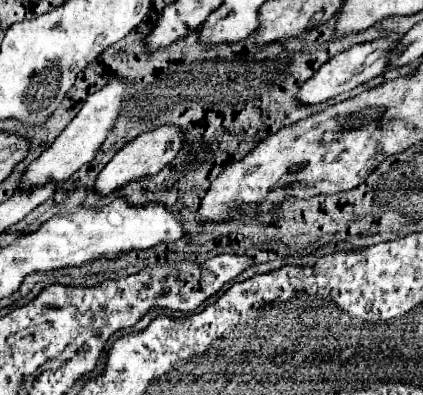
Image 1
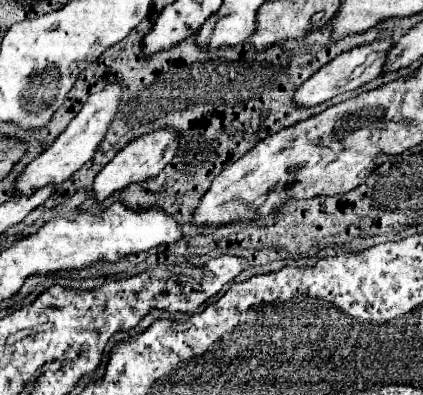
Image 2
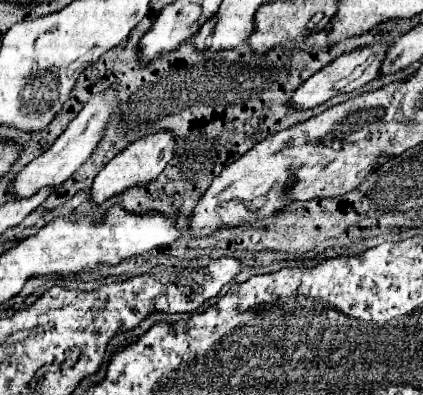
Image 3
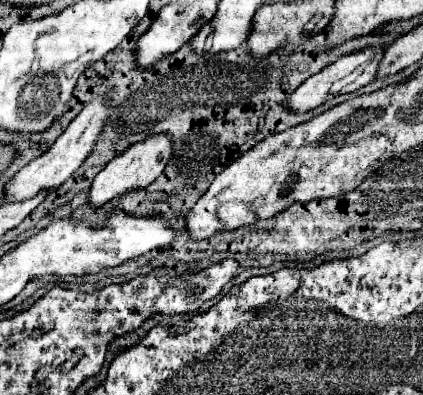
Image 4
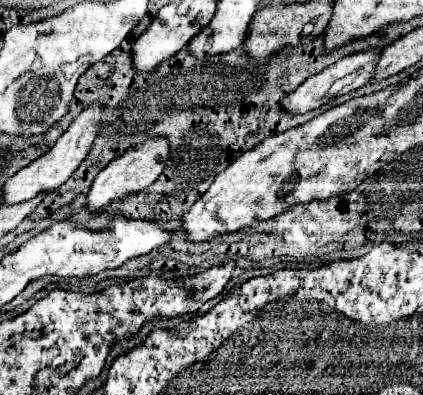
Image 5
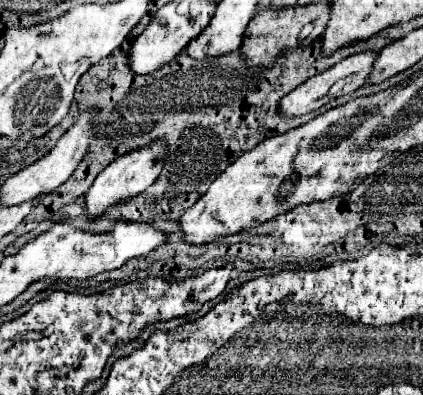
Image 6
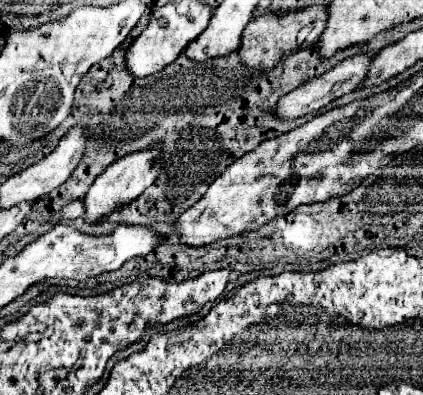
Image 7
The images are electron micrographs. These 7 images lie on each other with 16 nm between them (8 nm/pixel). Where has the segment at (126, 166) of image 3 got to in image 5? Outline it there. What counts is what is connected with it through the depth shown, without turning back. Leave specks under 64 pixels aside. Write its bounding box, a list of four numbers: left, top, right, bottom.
[88,136,170,212]

